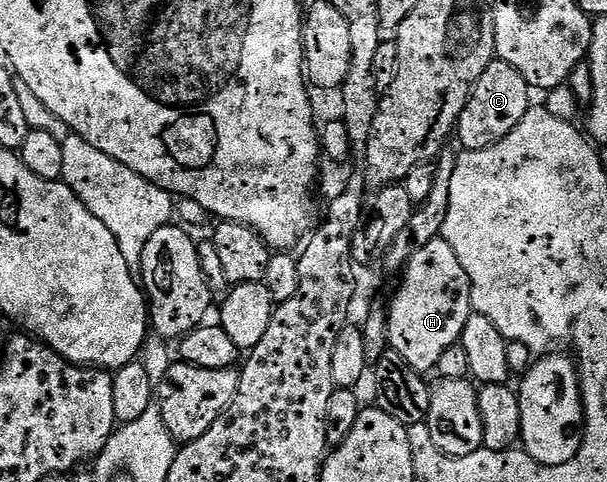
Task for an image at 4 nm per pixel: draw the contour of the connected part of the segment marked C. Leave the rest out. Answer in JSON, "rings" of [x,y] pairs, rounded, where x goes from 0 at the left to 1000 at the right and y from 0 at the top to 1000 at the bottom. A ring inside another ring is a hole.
{"rings":[[[814,120],[779,172],[779,193],[773,197],[773,210],[763,220],[763,237],[753,249],[750,282],[759,288],[758,305],[764,313],[781,315],[829,295],[829,286],[835,286],[835,278],[842,278],[842,270],[862,253],[862,237],[868,237],[875,220],[871,197],[875,185],[862,154],[855,154],[848,137]]]}

